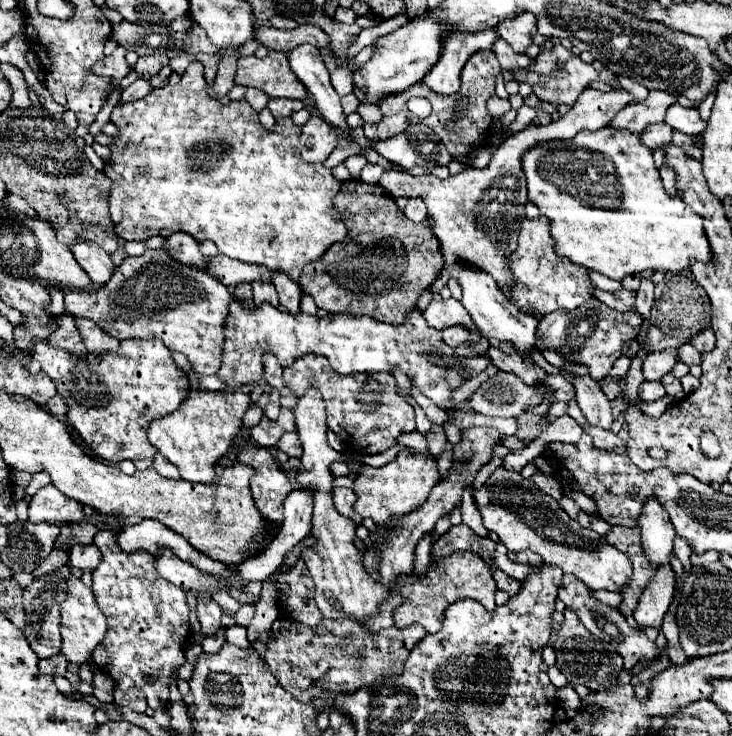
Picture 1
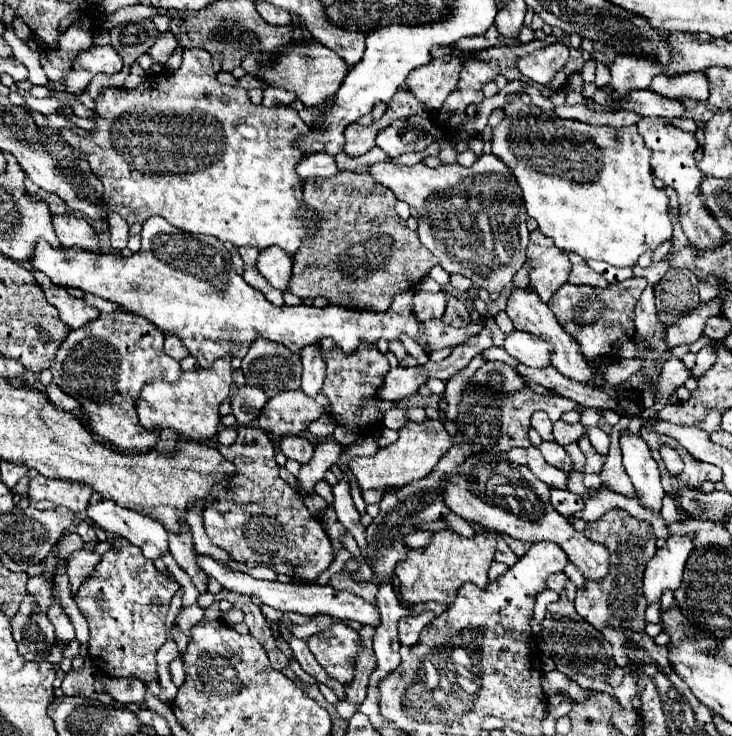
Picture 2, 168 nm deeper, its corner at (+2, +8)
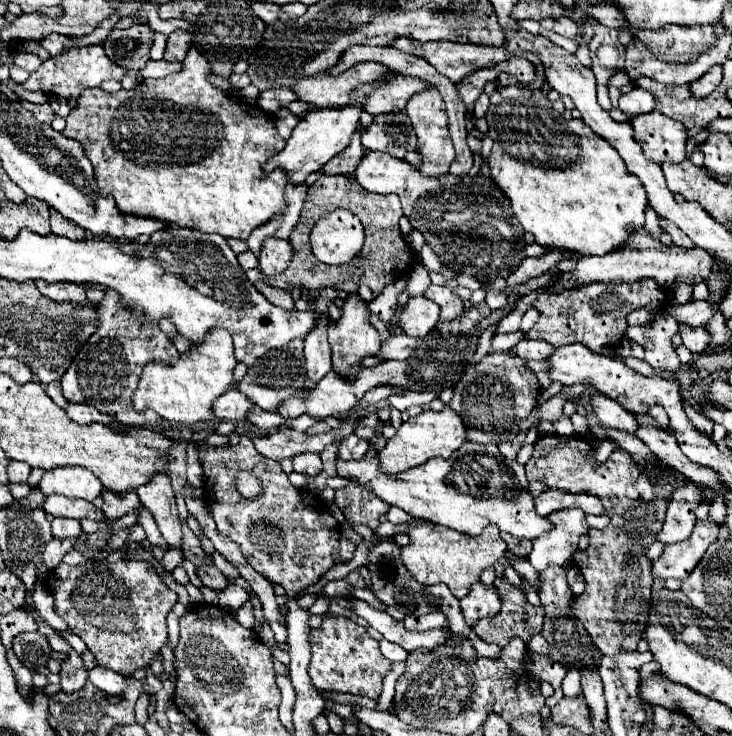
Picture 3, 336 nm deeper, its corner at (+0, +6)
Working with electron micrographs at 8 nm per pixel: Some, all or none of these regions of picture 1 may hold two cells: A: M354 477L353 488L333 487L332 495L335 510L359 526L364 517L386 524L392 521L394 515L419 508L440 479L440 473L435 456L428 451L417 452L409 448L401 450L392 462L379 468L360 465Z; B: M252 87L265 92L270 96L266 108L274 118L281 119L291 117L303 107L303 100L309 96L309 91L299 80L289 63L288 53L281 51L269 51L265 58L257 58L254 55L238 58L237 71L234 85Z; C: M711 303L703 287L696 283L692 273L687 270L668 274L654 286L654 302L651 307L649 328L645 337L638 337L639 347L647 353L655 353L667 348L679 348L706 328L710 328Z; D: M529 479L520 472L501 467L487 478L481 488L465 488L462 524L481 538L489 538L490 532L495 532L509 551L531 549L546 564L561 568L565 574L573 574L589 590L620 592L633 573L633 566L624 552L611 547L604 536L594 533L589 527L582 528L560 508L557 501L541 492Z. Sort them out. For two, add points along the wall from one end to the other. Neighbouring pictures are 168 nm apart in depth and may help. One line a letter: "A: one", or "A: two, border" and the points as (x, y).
A: two, border (351, 489), (356, 496), (353, 512), (361, 518)
B: two, border (270, 98), (283, 97), (299, 99), (301, 101)
C: one
D: two, border (474, 489), (472, 498), (480, 514), (482, 525), (489, 532)

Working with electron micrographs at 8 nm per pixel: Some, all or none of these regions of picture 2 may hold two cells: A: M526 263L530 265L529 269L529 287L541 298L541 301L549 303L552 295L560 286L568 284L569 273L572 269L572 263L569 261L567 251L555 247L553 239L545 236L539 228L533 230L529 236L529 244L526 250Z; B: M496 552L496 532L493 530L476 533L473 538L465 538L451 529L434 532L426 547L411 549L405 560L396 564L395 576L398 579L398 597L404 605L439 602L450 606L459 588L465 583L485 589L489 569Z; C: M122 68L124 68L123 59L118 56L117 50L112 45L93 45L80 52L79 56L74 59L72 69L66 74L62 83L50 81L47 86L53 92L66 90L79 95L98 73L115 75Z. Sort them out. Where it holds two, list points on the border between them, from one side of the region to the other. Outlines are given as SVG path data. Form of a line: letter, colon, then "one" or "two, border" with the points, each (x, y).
A: one
B: one
C: one

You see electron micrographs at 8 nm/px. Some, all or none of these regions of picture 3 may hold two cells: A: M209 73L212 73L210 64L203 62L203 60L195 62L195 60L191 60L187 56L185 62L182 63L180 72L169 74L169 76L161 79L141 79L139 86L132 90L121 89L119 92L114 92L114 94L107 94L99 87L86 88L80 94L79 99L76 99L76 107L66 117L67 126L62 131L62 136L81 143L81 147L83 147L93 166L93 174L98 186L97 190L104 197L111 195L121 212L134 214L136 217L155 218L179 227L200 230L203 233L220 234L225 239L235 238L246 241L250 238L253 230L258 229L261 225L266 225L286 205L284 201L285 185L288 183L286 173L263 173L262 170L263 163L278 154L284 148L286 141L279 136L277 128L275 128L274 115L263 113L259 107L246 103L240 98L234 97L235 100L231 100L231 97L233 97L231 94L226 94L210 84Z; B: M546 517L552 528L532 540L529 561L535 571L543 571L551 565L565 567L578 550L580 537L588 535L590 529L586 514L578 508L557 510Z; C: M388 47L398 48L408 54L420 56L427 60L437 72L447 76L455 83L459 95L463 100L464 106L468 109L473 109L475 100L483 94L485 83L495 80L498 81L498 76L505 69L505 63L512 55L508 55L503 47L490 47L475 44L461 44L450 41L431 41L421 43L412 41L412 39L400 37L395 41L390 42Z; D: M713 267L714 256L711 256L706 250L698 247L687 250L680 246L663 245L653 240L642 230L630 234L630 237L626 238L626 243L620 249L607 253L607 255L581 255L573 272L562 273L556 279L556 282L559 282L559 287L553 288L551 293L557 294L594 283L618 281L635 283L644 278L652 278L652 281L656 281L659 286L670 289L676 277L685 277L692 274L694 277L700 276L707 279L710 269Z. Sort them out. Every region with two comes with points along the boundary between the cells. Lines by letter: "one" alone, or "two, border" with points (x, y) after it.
A: one
B: one
C: two, border (504, 64), (499, 62), (490, 67), (477, 69), (467, 74), (455, 84)
D: one

